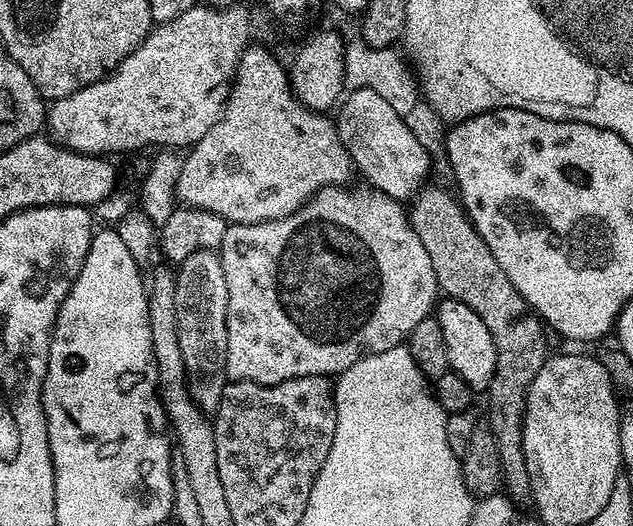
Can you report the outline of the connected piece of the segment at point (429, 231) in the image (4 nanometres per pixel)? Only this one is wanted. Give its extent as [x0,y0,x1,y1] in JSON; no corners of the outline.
[408,183,548,506]

